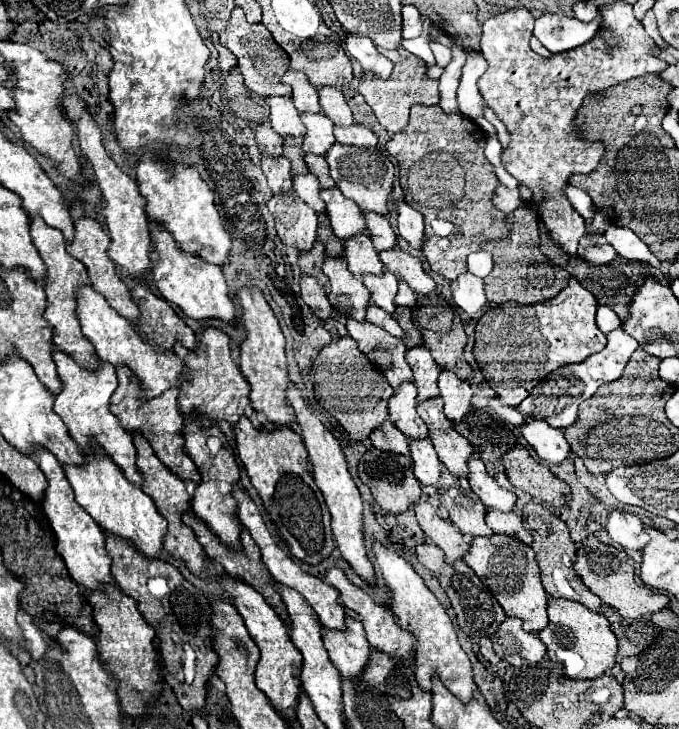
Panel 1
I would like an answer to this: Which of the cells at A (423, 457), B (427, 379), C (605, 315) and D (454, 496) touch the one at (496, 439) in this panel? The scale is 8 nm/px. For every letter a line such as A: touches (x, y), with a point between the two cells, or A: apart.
A: apart
B: apart
C: apart
D: apart

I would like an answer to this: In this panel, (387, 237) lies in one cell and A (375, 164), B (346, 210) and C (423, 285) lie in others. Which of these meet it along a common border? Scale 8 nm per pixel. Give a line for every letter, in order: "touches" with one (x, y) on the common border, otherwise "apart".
A: touches (376, 212)
B: touches (364, 221)
C: touches (388, 249)

